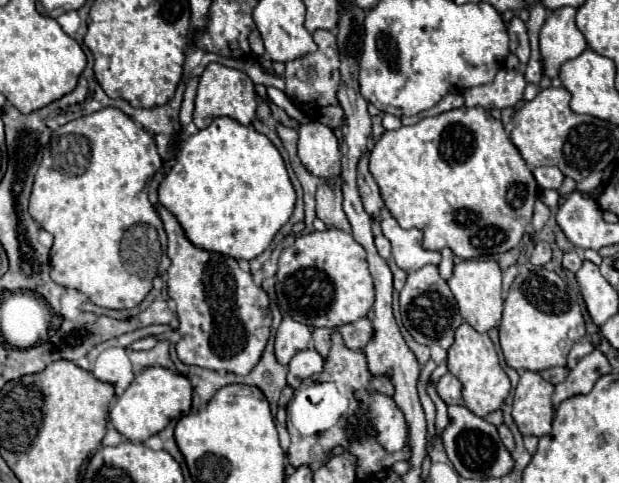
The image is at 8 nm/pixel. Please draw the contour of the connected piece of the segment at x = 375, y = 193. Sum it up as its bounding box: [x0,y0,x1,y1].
[357,149,383,219]

